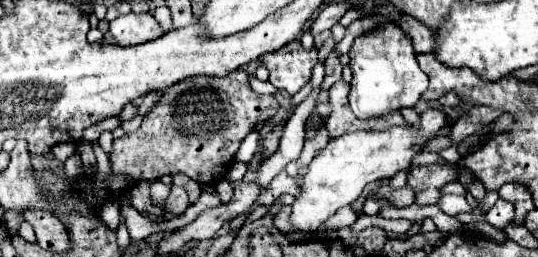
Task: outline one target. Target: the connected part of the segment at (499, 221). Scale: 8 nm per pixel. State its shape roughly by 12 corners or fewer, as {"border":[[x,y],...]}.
{"border":[[497,200],[487,222],[503,230],[513,220],[513,204]]}

